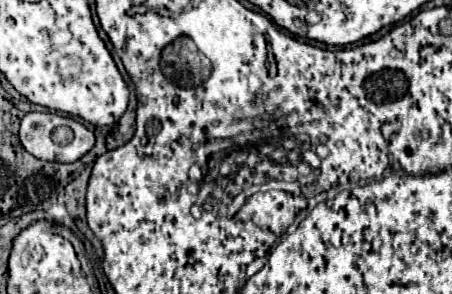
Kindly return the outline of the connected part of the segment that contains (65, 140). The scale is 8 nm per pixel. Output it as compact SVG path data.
M26 113L20 125L20 141L38 159L74 163L94 147L94 133L80 121L58 113Z

